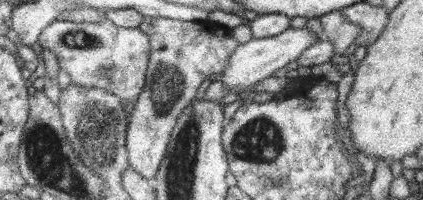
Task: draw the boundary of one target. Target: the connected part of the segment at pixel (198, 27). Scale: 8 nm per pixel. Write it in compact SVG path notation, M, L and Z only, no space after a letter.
M144 17L140 30L150 38L151 60L148 84L142 90L130 115L126 133L126 150L130 166L151 181L157 176L162 161L168 156L173 128L182 111L198 96L197 88L211 74L221 73L240 44L233 38L232 29L211 21L183 21L171 18Z

